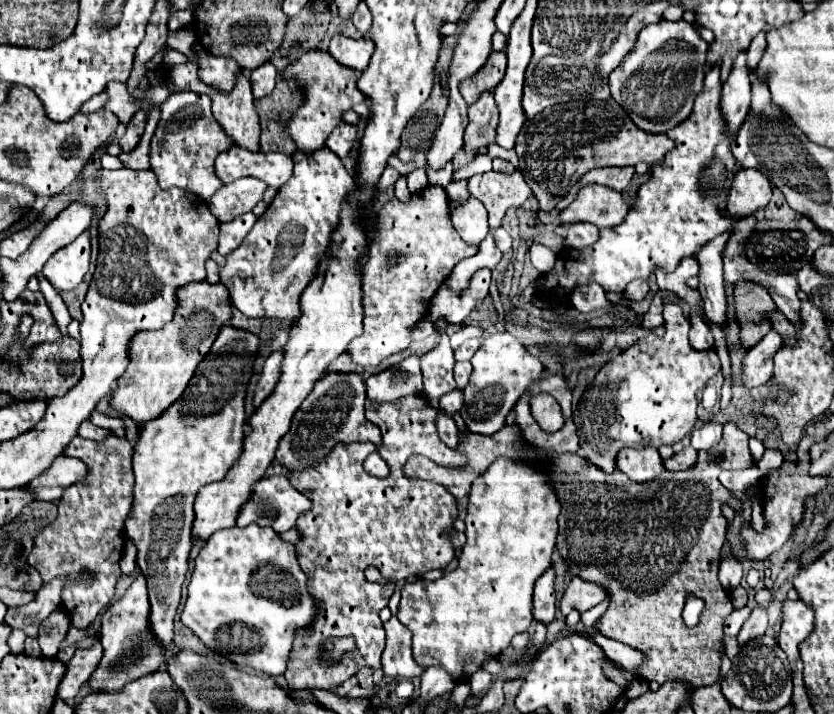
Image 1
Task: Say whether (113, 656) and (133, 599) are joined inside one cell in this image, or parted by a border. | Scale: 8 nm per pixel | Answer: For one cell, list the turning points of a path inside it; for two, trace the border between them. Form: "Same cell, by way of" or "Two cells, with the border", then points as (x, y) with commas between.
Same cell, by way of (120, 627)

